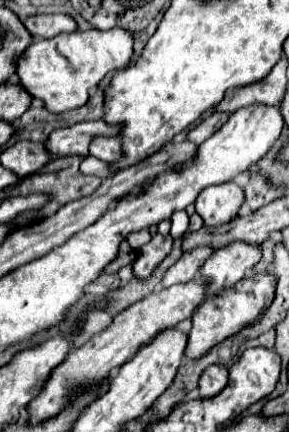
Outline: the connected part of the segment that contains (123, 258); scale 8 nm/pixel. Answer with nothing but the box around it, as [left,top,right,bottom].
[104,240,136,274]

